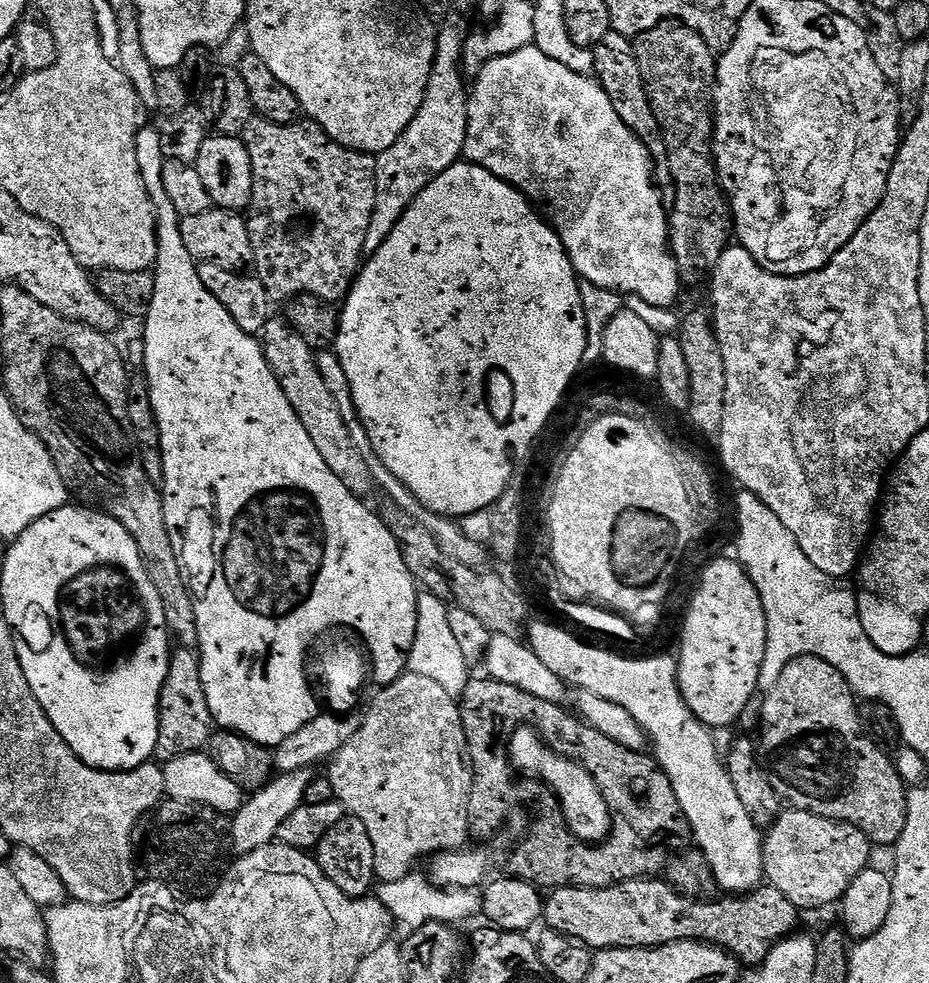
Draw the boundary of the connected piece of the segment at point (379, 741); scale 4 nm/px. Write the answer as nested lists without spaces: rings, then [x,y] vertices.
[[[408,670],[379,691],[368,713],[363,713],[358,730],[327,765],[326,775],[330,786],[334,786],[336,799],[321,802],[319,806],[301,804],[290,818],[286,818],[286,822],[282,822],[282,826],[278,826],[276,840],[291,848],[312,850],[339,820],[344,819],[346,813],[357,816],[370,833],[370,842],[374,842],[376,879],[385,884],[406,878],[423,856],[431,858],[441,852],[454,852],[469,843],[472,762],[468,758],[466,730],[462,726],[457,697],[448,694],[433,678]]]

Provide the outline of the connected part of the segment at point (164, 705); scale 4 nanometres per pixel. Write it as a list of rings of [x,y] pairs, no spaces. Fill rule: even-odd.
[[[177,647],[172,654],[172,663],[168,665],[166,682],[160,695],[160,729],[155,759],[167,762],[180,755],[207,749],[213,731],[214,721],[206,702],[206,690],[202,690],[200,657],[191,648]]]

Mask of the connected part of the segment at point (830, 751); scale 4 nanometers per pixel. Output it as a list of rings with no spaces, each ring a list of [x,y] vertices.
[[[799,656],[791,660],[782,670],[778,682],[774,682],[772,688],[767,689],[764,705],[760,708],[760,736],[758,735],[758,752],[766,765],[768,775],[772,778],[772,785],[779,794],[781,801],[788,800],[793,809],[802,812],[813,812],[827,820],[839,820],[841,824],[849,824],[862,834],[866,834],[873,845],[888,844],[895,846],[898,838],[902,838],[902,830],[906,830],[906,810],[908,809],[909,789],[904,788],[904,780],[900,777],[898,769],[892,765],[892,760],[887,756],[885,749],[877,741],[873,740],[867,732],[864,731],[864,723],[860,720],[860,710],[858,707],[858,697],[852,688],[846,682],[846,678],[830,662],[826,662],[817,656]]]

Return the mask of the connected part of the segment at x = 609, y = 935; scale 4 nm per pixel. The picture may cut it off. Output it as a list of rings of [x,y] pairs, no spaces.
[[[660,878],[627,880],[609,888],[557,888],[544,901],[543,919],[554,932],[565,932],[568,936],[586,942],[588,948],[660,948],[663,944],[679,940],[703,940],[725,948],[741,965],[759,966],[770,954],[774,945],[793,935],[798,909],[777,888],[761,886],[747,894],[728,894],[714,900],[692,900],[673,890]]]

